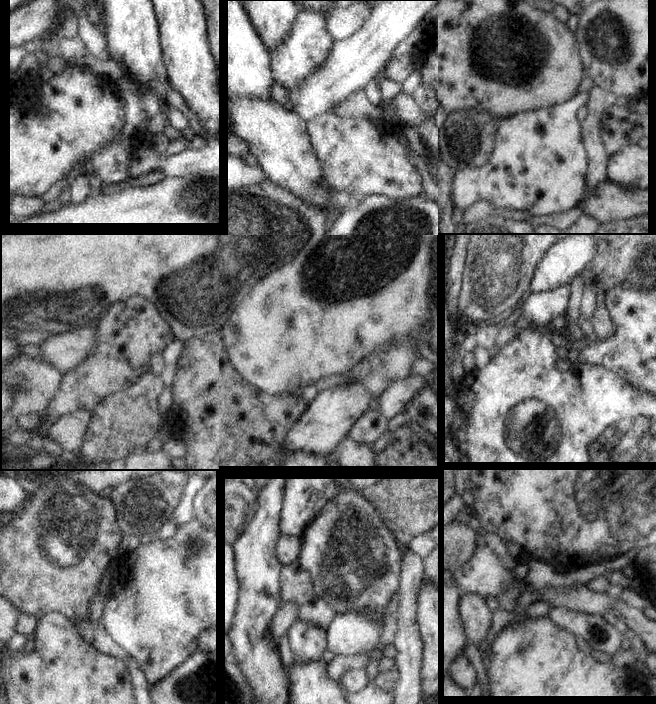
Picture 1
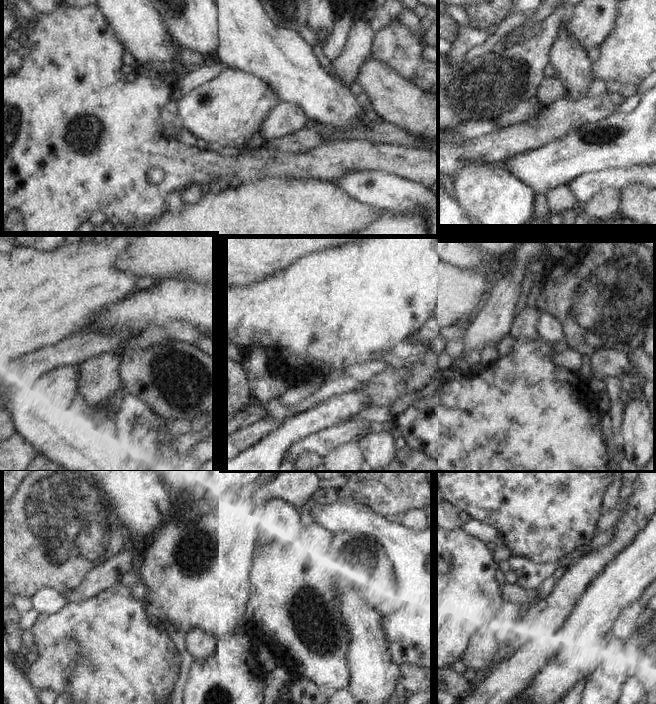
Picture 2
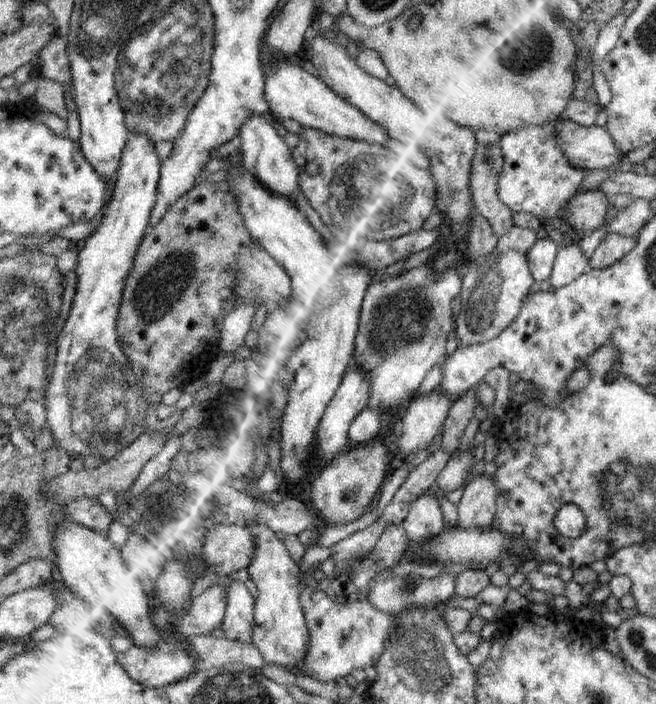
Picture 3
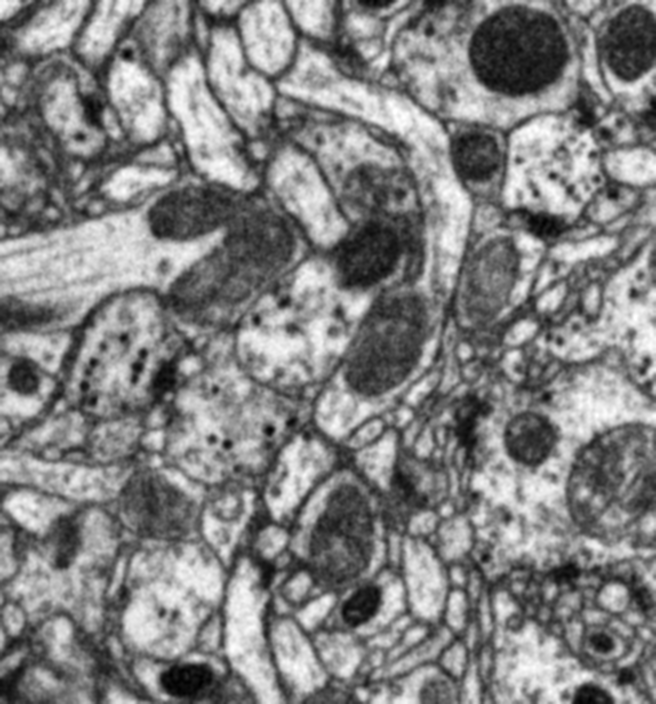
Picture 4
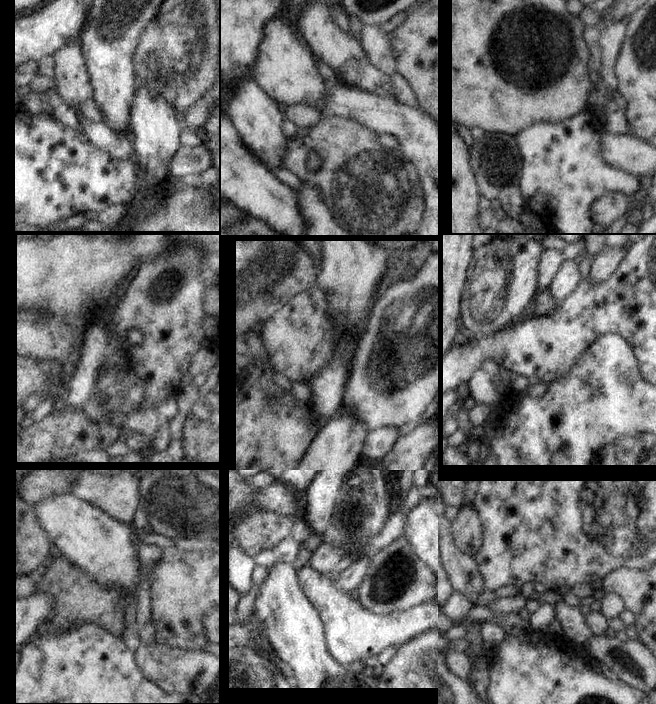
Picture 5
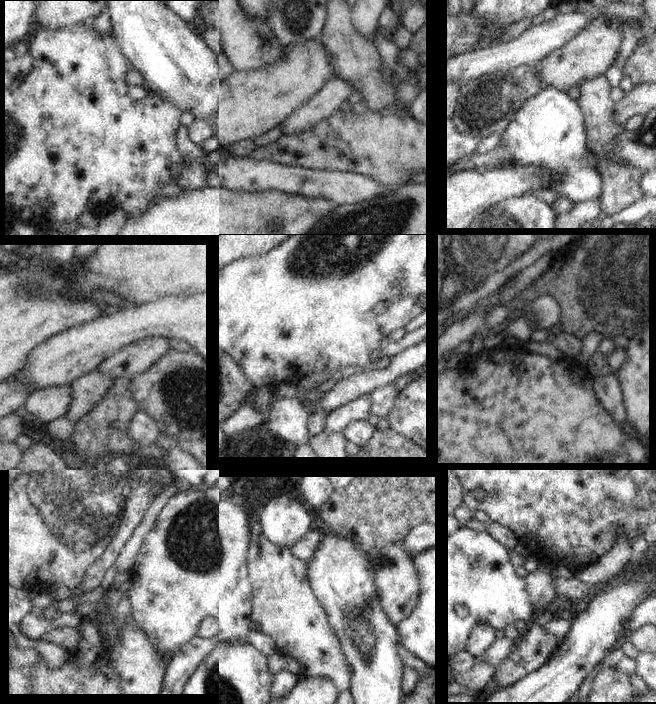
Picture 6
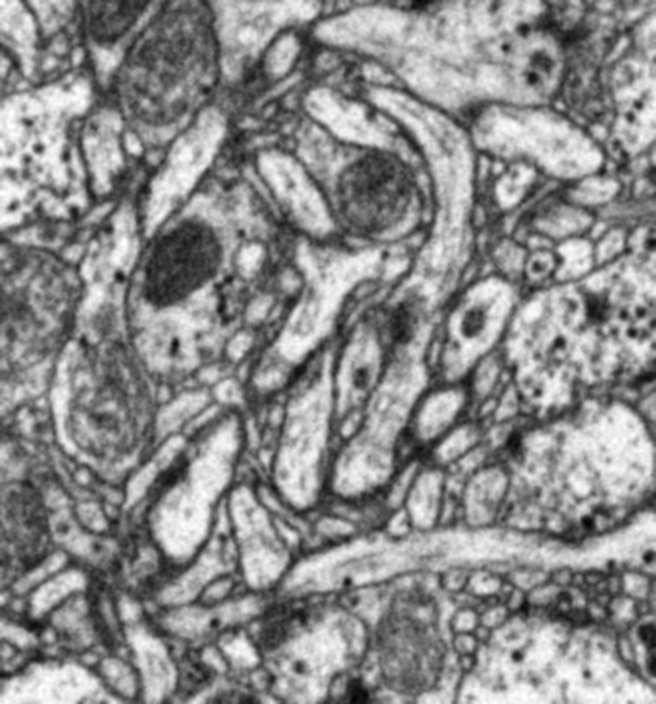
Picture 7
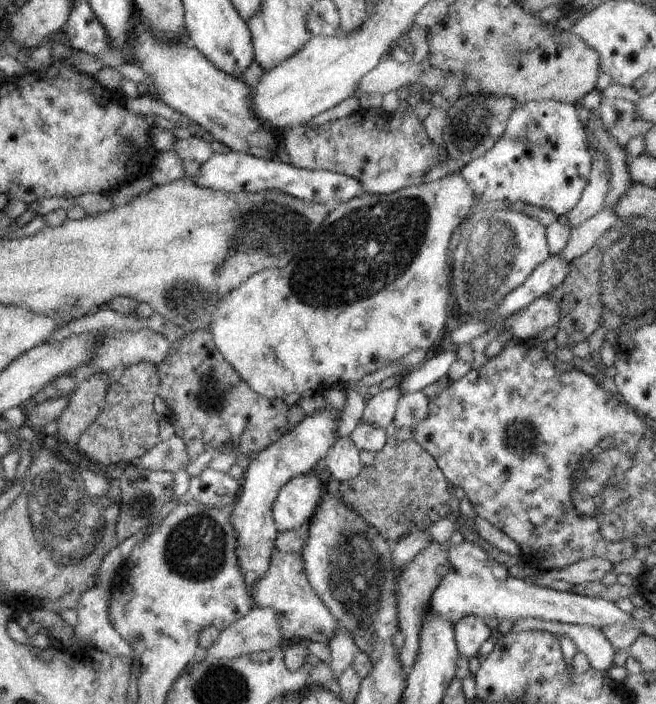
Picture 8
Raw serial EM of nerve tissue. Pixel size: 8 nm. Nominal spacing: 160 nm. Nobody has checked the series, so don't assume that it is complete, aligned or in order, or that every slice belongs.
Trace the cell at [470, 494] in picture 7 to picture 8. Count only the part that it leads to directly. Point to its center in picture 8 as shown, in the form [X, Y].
[417, 583]

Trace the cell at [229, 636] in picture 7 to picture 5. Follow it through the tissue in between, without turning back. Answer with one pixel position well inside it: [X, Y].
[242, 565]

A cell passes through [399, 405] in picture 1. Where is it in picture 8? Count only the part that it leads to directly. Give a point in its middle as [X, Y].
[381, 410]

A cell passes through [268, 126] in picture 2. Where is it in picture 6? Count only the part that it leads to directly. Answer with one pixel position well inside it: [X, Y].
[322, 106]

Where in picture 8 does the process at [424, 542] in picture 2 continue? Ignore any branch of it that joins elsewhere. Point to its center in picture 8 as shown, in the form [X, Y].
[477, 586]

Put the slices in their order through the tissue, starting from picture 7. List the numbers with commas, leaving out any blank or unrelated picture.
7, 3, 5, 4, 1, 8, 6, 2

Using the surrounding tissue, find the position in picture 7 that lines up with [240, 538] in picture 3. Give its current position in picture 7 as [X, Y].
[237, 543]

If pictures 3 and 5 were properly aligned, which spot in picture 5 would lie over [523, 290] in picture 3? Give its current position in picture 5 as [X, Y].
[525, 291]

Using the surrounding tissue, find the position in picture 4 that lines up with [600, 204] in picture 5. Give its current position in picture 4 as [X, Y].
[586, 206]

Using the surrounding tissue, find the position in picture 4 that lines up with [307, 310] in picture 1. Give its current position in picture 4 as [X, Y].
[308, 313]

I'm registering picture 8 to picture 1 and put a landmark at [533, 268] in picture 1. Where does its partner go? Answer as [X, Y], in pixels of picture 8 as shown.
[526, 276]

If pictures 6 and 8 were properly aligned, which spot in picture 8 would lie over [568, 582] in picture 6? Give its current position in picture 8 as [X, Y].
[558, 584]

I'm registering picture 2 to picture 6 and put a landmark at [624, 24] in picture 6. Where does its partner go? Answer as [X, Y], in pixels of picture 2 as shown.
[609, 17]

